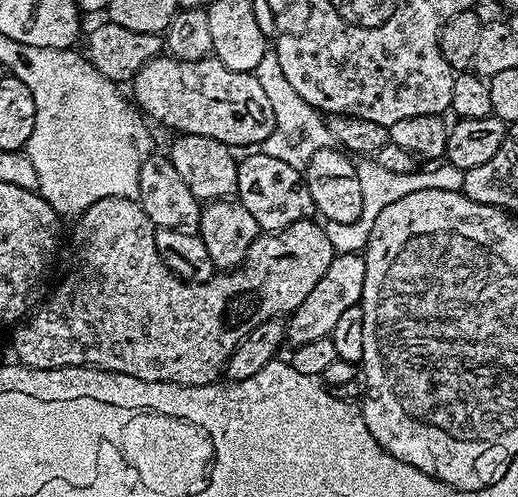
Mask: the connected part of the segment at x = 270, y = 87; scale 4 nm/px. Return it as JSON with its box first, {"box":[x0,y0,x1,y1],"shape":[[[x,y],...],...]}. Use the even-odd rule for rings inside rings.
{"box":[254,50,335,170],"shape":[[[265,50],[254,75],[258,83],[262,85],[262,91],[265,92],[267,99],[270,100],[275,119],[274,129],[270,135],[266,135],[262,151],[272,156],[273,159],[282,159],[282,163],[290,163],[290,167],[303,170],[304,166],[310,163],[314,151],[328,149],[335,144],[327,120],[319,110],[315,110],[312,105],[306,103],[294,87],[287,82],[275,50]]]}

